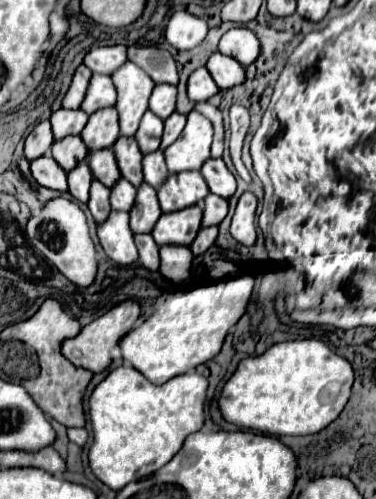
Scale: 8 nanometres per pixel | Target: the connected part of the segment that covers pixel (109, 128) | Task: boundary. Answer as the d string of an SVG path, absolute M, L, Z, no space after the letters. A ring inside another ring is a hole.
M113 106L97 110L89 116L81 138L87 144L89 150L101 150L115 144L119 138L119 122L117 122L117 110Z

